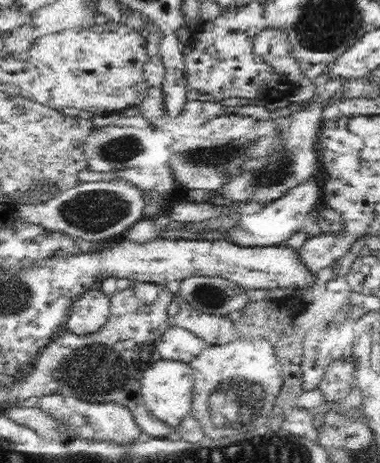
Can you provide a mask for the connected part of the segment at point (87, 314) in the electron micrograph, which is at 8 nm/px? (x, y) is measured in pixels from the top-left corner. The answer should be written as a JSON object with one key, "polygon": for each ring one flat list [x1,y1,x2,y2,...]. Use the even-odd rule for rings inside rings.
{"polygon":[[98,287,80,296,72,304,72,312,65,330,77,333,91,333,100,328,109,317,109,296]]}

